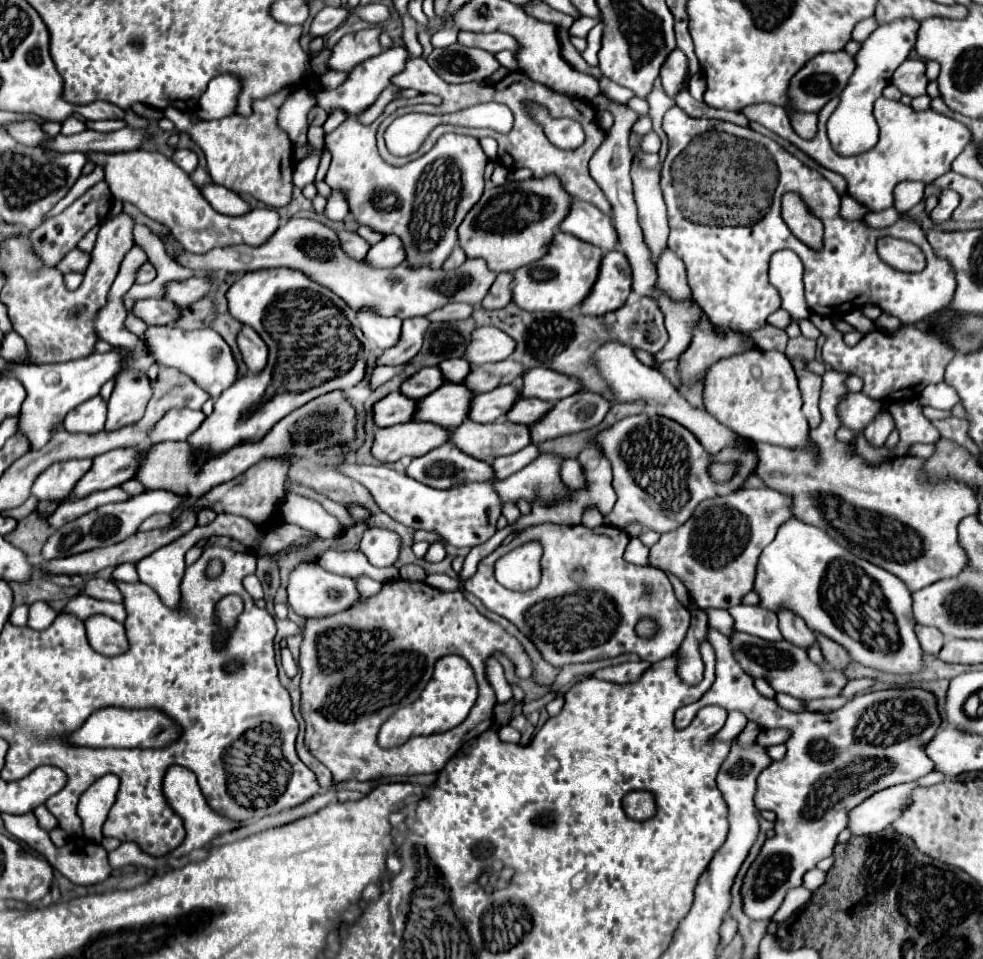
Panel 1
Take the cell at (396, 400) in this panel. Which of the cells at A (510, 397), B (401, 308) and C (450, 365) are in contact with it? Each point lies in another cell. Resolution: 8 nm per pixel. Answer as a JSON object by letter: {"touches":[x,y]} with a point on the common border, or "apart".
{"A":"apart","B":"apart","C":"apart"}

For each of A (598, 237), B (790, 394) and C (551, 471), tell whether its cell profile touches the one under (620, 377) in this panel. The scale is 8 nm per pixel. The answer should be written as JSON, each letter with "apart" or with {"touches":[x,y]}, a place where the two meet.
{"A":"apart","B":{"touches":[723,423]},"C":"apart"}

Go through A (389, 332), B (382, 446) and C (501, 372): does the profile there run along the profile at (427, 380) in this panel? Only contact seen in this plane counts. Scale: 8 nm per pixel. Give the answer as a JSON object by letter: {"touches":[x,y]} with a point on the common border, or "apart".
{"A":"apart","B":"apart","C":"apart"}

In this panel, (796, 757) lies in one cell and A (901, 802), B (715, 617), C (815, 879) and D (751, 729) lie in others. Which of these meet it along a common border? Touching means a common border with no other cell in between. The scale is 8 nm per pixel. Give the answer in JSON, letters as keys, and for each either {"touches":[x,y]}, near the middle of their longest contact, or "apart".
{"A":{"touches":[874,794]},"B":{"touches":[719,632]},"C":{"touches":[805,873]},"D":{"touches":[756,723]}}

